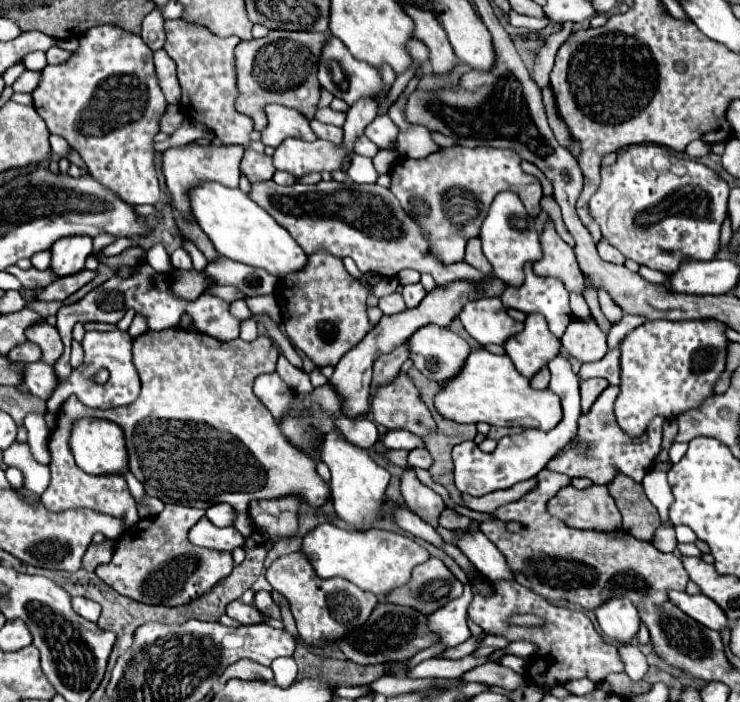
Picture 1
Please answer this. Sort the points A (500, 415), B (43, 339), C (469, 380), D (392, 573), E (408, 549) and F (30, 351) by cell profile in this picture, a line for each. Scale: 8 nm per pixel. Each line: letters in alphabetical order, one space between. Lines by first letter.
A C
B
D E
F

